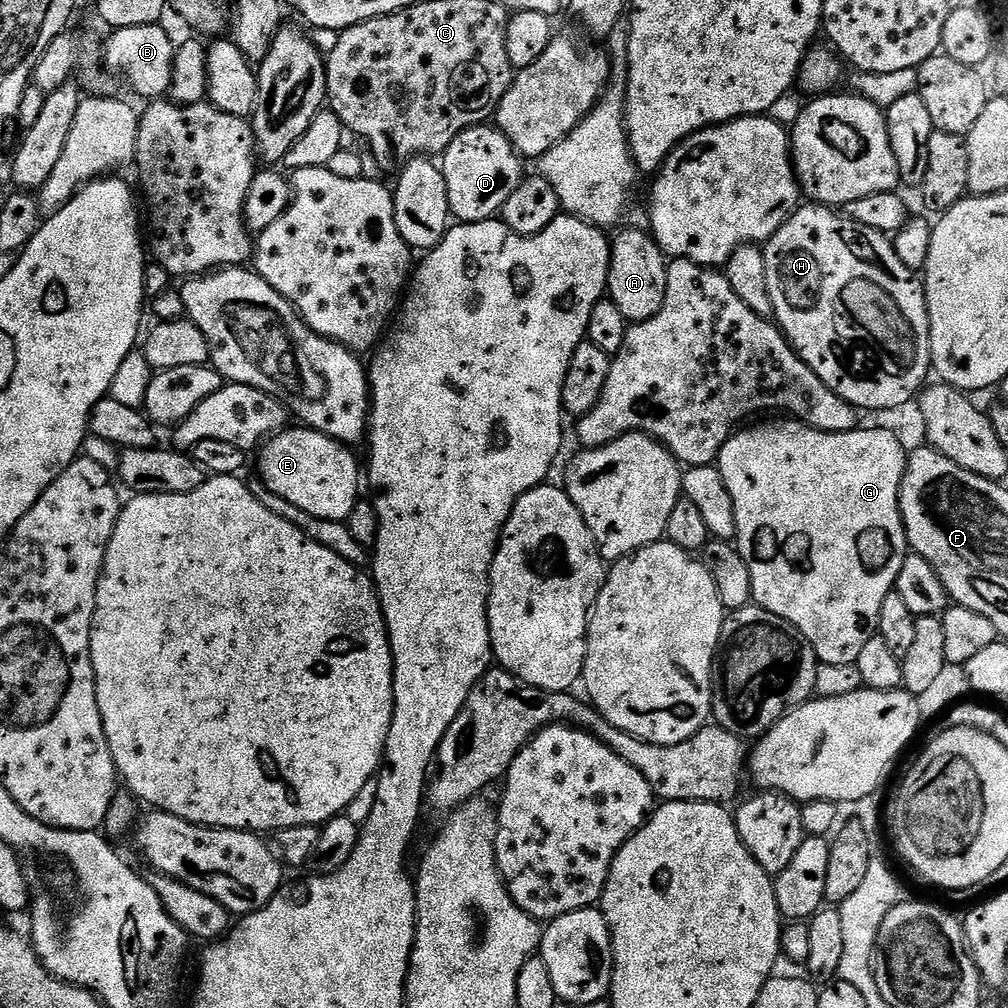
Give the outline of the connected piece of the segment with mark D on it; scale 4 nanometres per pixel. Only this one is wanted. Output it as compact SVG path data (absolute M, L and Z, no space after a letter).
M481 122L475 128L462 130L450 142L450 146L442 153L442 171L446 182L446 198L449 213L461 224L473 224L479 220L493 219L499 213L501 206L510 198L510 190L518 186L518 182L526 175L525 161L512 148L512 143L500 133L500 129Z

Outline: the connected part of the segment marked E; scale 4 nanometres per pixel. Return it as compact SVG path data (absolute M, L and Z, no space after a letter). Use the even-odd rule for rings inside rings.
M285 427L264 441L259 449L259 452L261 451L259 479L263 480L265 486L274 494L278 494L278 498L286 498L286 502L298 506L298 510L302 510L314 518L347 521L350 510L354 510L362 492L362 468L361 465L360 468L356 465L356 460L352 457L353 449L341 444L338 440L332 440L326 434L315 432L313 428L292 427Z

